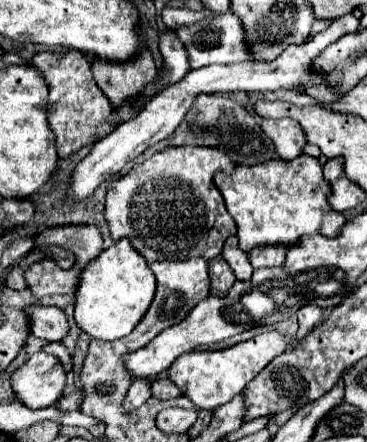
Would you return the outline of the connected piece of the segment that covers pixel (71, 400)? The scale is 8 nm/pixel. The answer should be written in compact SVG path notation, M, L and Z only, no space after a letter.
M83 389L79 391L73 391L71 395L65 395L65 397L61 397L61 401L57 403L57 407L61 407L61 409L79 409L79 405L81 405L81 401L83 401Z

